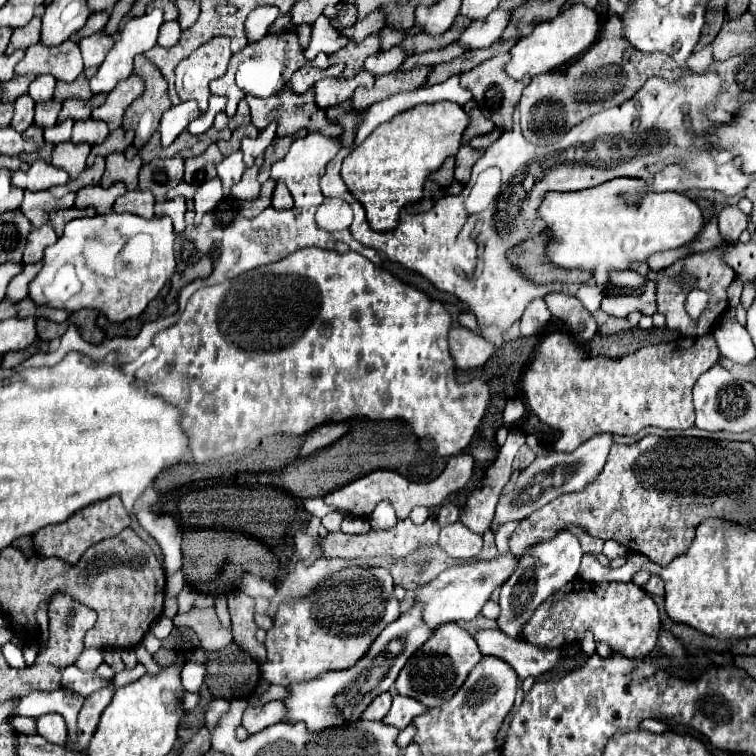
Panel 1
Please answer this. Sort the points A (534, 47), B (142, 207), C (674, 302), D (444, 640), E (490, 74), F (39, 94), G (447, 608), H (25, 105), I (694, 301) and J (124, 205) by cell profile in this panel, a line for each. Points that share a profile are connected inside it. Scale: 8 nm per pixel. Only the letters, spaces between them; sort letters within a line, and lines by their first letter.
A
B J
C
D
E
F
G
H
I

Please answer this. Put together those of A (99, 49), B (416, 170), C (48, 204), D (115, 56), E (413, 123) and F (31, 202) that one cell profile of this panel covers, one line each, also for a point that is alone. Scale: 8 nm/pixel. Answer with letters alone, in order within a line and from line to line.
A
B E
C F
D

